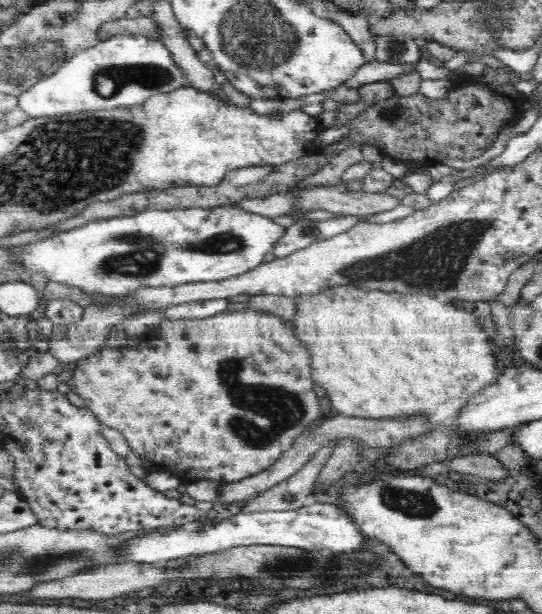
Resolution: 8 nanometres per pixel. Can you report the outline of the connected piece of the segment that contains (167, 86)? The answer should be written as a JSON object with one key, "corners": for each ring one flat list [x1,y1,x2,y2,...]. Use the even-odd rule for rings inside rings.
{"corners":[[115,35,102,40,82,52,74,53,70,60,64,61,55,74,43,77,22,95,16,96,18,106,30,118,70,115,82,111,111,110,114,108,134,107,145,103,154,95,178,91,186,87,184,73,176,66,170,52,159,40,153,40,141,35]]}

